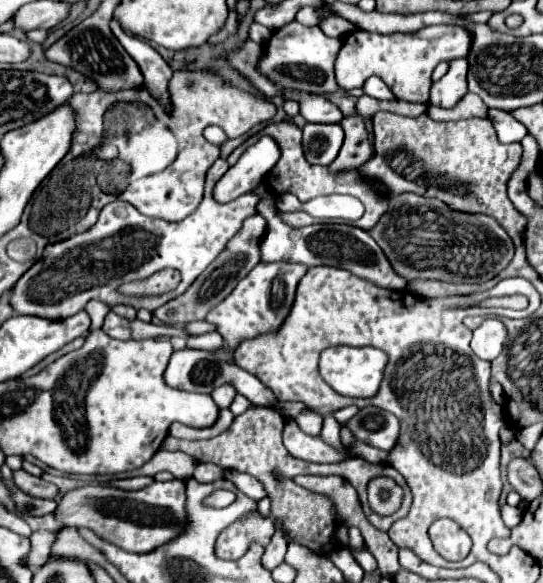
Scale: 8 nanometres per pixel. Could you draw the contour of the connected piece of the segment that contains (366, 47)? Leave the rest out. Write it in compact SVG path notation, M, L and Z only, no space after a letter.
M429 25L429 27L419 29L417 33L391 33L391 35L355 31L345 37L343 49L337 57L337 63L335 63L337 83L341 89L355 89L355 87L363 87L363 83L371 75L377 75L379 79L383 79L383 83L393 91L397 99L405 99L413 103L427 103L429 87L431 87L431 73L437 67L437 63L467 57L471 51L471 43L473 43L473 33L469 33L463 25Z

